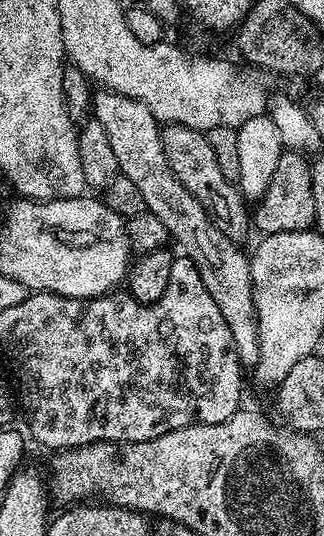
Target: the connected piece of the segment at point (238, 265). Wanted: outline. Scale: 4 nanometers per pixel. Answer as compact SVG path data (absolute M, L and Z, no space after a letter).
M101 88L100 94L92 101L94 119L102 123L106 130L106 135L110 135L110 147L114 151L114 159L118 159L120 176L130 179L138 187L144 200L144 207L162 222L162 227L166 227L169 238L173 242L177 241L181 245L183 256L189 257L196 265L198 275L204 284L204 290L208 292L208 300L222 311L222 319L226 319L226 327L230 327L230 335L234 339L236 353L240 356L241 366L255 367L258 363L258 323L256 322L256 308L254 307L254 295L252 294L252 263L247 252L240 250L241 246L230 240L206 215L202 203L178 183L178 175L170 171L170 163L166 163L166 151L162 151L162 139L160 131L161 122L157 121L150 107L138 99L130 99L121 93L115 93L112 89Z

